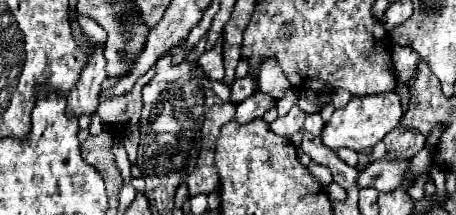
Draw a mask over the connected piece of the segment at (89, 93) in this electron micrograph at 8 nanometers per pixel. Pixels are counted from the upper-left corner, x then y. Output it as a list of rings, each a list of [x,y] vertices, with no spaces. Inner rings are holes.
[[[86,39],[92,47],[92,59],[82,71],[80,83],[70,91],[68,95],[68,117],[80,119],[82,115],[92,115],[100,103],[100,85],[106,79],[106,59],[102,55],[102,47],[94,45],[90,39]]]

